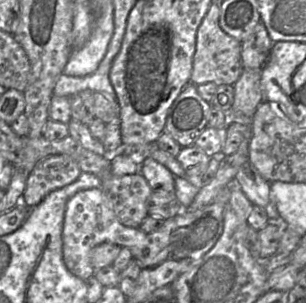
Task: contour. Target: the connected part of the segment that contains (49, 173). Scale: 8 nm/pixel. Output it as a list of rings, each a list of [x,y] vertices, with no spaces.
[[[69,155],[43,158],[28,175],[23,193],[24,205],[27,208],[36,207],[52,191],[76,181],[81,173],[77,162]]]

